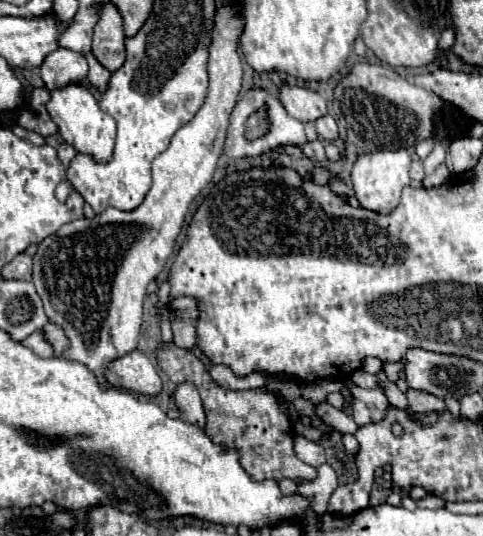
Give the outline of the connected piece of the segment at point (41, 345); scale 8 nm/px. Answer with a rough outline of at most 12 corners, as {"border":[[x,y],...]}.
{"border":[[40,330],[24,342],[40,358],[54,354],[52,346],[42,338]]}

